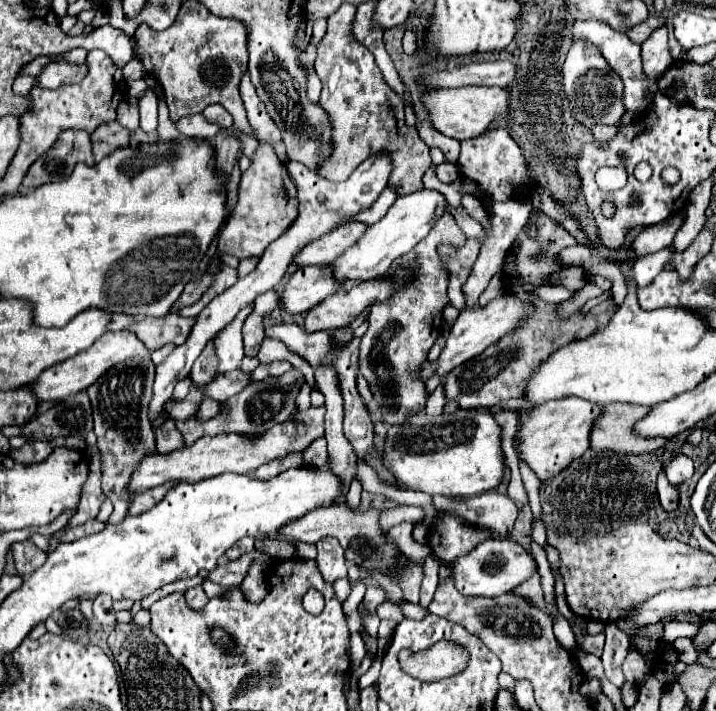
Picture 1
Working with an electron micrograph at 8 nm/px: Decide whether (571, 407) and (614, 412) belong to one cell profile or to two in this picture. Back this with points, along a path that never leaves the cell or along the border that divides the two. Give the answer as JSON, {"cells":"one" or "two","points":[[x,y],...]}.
{"cells":"two","points":[[590,447],[589,435],[591,434],[593,423],[596,422],[597,417],[600,415],[600,406]]}

